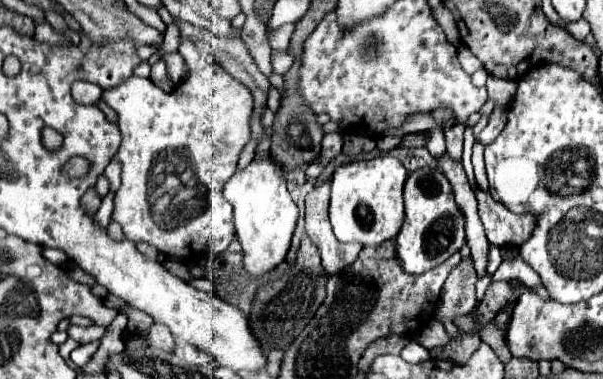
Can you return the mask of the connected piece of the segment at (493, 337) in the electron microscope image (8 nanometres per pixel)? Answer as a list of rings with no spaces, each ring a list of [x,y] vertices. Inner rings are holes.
[[[490,323],[490,327],[486,327],[486,331],[482,331],[482,341],[484,343],[488,343],[492,349],[494,349],[494,353],[498,355],[498,359],[502,361],[502,363],[508,363],[510,361],[510,351],[508,351],[508,347],[506,347],[506,343],[504,343],[504,333],[494,325],[494,323]]]

